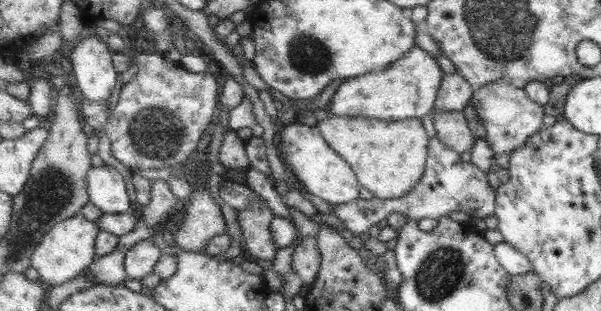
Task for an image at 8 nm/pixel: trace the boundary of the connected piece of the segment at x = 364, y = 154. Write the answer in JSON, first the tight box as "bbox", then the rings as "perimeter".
{"bbox":[321,117,431,199],"perimeter":[[[329,117],[321,121],[328,141],[357,171],[361,186],[374,196],[385,199],[405,197],[422,180],[427,171],[431,137],[421,118],[388,121],[372,117]]]}

